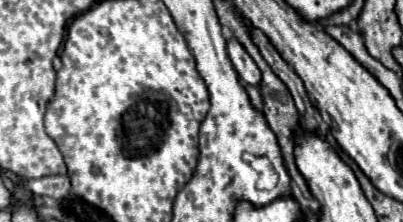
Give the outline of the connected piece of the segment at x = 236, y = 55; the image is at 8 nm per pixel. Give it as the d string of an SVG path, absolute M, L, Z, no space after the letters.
M236 37L230 39L230 49L228 49L228 55L230 55L230 61L234 65L234 69L238 71L240 79L244 83L250 83L250 85L256 85L260 83L260 69L256 67L256 63L252 61L252 57L244 51L244 47L240 45L240 41Z

